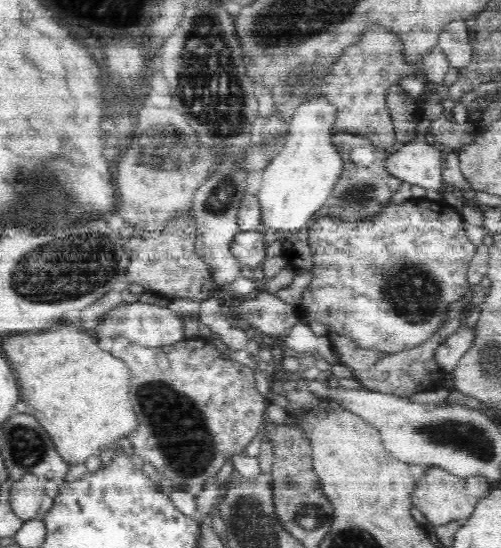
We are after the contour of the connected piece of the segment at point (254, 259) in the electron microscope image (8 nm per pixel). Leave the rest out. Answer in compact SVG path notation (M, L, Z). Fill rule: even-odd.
M262 229L247 232L239 231L233 239L231 251L236 255L240 264L247 264L252 269L262 266L269 257L265 252L263 244L264 231Z

